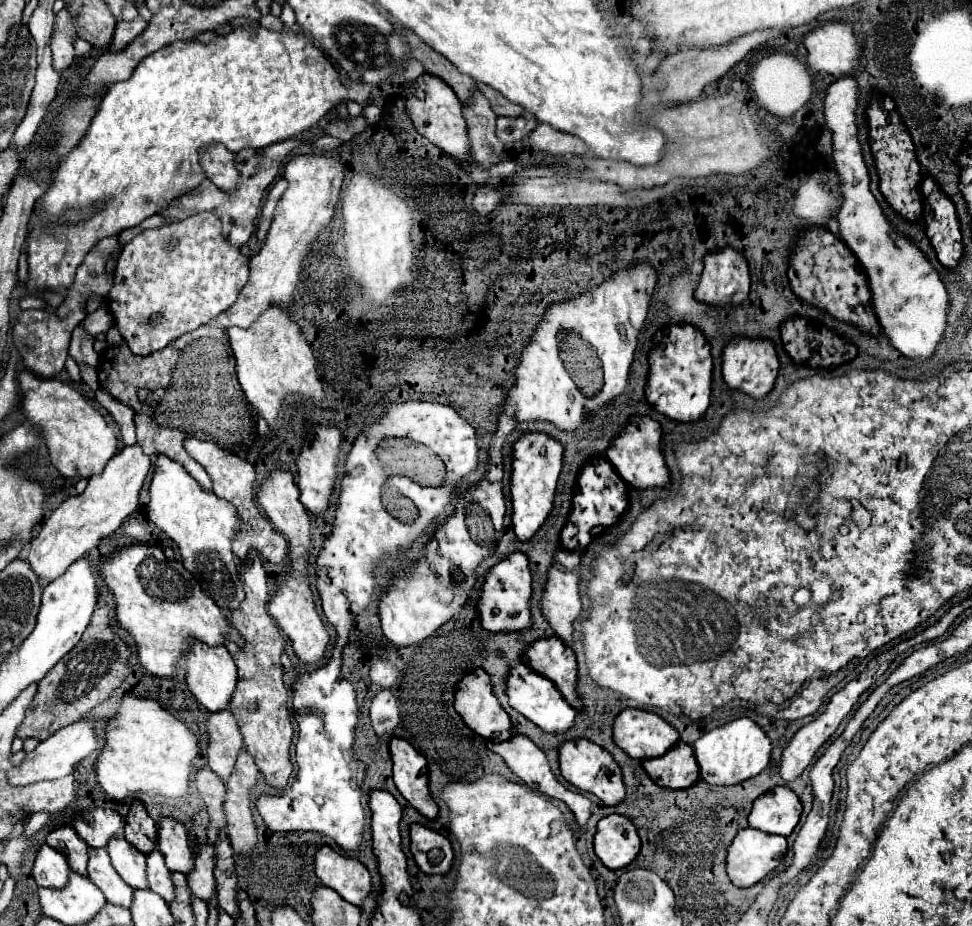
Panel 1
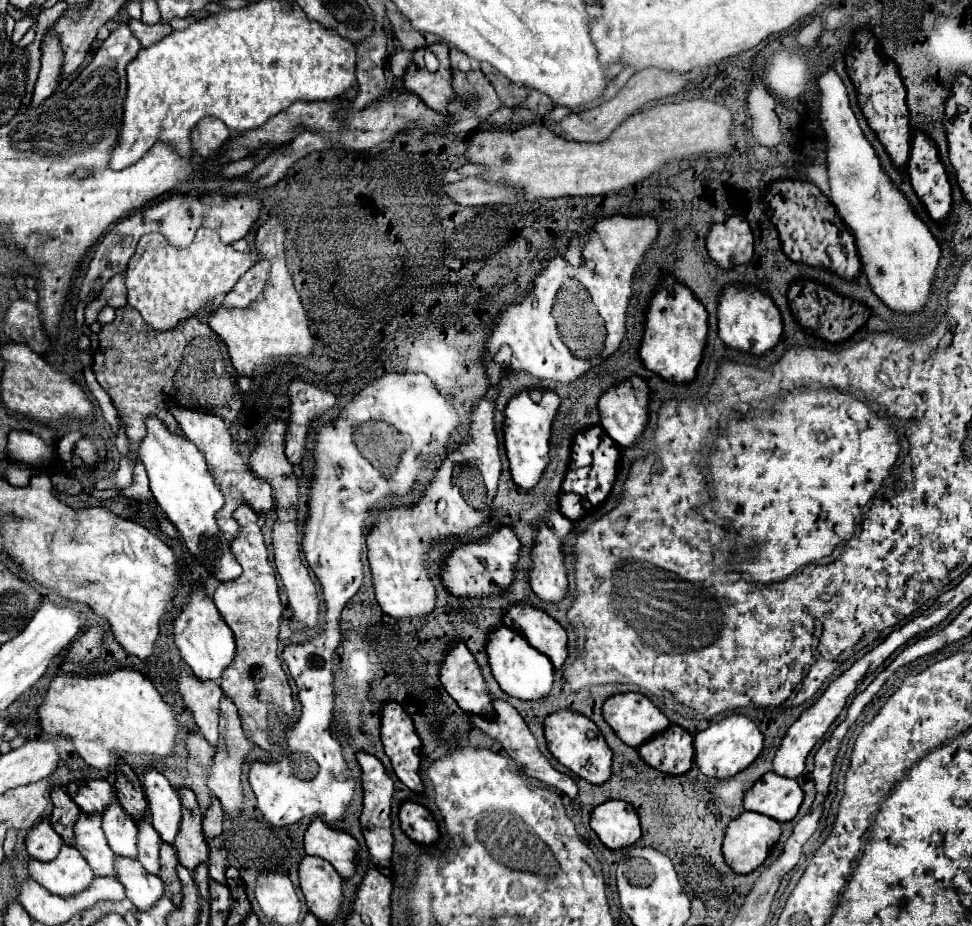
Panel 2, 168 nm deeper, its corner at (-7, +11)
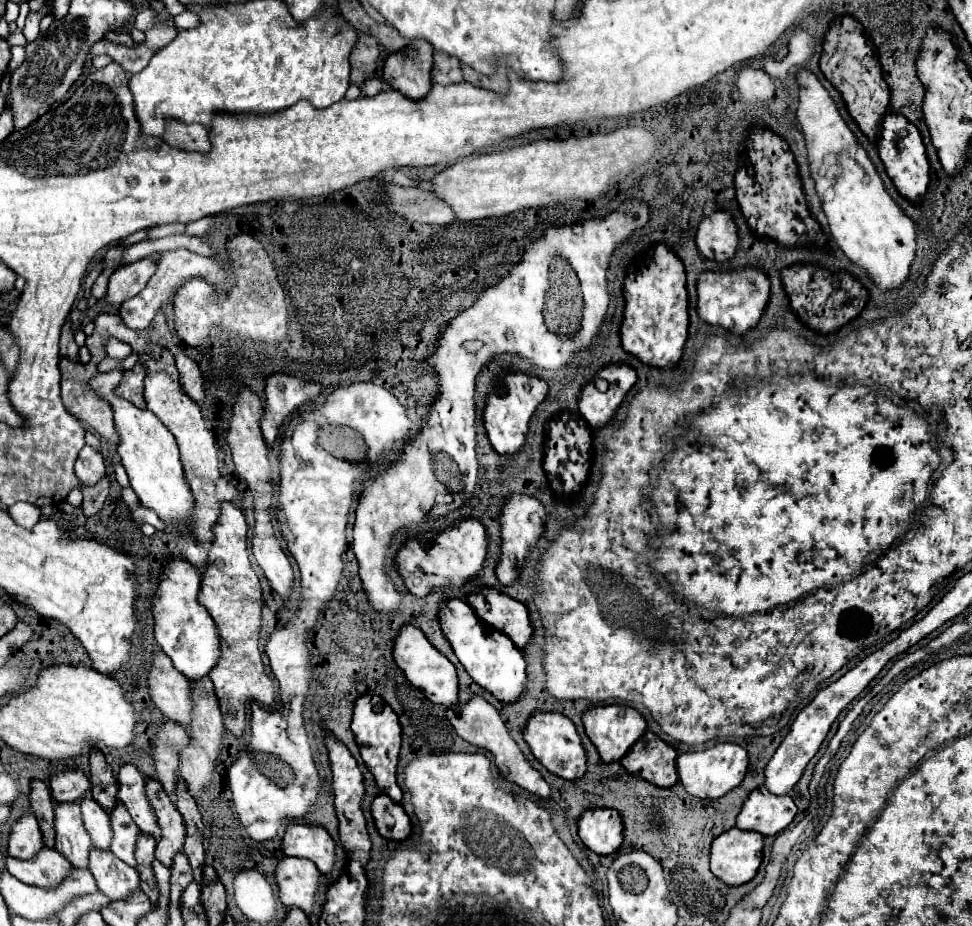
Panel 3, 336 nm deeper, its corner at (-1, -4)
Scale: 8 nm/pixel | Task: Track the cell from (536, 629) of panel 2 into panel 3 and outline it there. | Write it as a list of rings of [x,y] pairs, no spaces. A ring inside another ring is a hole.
[[[482,589],[480,593],[468,595],[468,605],[476,611],[480,621],[484,621],[486,625],[494,627],[496,631],[508,635],[518,649],[526,649],[530,645],[530,641],[534,637],[534,627],[532,627],[530,613],[526,609],[526,605],[522,605],[520,601],[514,601],[514,599],[510,599],[508,595],[504,595],[496,589]]]

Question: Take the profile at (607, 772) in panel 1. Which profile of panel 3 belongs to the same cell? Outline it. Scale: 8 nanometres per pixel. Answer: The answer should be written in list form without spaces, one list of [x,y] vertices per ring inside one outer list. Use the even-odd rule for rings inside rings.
[[[540,713],[540,715],[532,715],[532,719],[528,721],[528,727],[524,731],[524,739],[530,745],[536,761],[540,765],[544,765],[550,773],[568,779],[568,781],[576,781],[582,779],[586,775],[586,751],[582,747],[582,741],[576,733],[574,723],[560,715],[560,713]]]

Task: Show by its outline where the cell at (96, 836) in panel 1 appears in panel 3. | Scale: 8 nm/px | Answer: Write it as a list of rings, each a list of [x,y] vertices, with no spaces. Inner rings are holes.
[[[80,769],[58,773],[52,777],[50,783],[52,783],[50,785],[52,797],[56,803],[76,803],[86,795],[90,795],[90,787],[92,787],[88,777]]]

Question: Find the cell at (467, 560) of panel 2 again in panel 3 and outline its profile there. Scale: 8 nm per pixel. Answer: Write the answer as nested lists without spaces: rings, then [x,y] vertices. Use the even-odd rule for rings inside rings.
[[[468,519],[468,521],[456,523],[444,533],[438,533],[438,535],[426,533],[426,535],[420,535],[420,539],[410,539],[398,551],[396,563],[406,581],[406,587],[416,597],[426,597],[436,587],[452,587],[452,589],[462,587],[466,583],[466,577],[472,577],[482,571],[486,563],[486,553],[488,553],[486,527],[476,519]],[[404,571],[410,571],[410,573],[406,575]]]

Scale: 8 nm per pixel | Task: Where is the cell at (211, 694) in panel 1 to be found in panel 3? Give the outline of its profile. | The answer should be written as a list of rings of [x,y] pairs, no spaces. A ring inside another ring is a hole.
[[[172,559],[160,577],[160,587],[152,601],[154,637],[162,651],[172,659],[172,665],[188,679],[198,681],[206,677],[220,661],[220,635],[210,613],[198,603],[202,573],[196,571],[186,559]]]

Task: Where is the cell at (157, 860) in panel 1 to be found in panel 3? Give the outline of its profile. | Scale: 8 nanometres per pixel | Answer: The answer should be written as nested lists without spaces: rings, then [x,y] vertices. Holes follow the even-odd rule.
[[[120,803],[120,807],[116,807],[116,811],[110,813],[110,819],[112,819],[112,831],[114,831],[112,853],[136,869],[138,863],[136,863],[134,851],[136,851],[136,841],[138,841],[140,829],[136,827],[134,819],[130,817],[128,809],[122,803]]]

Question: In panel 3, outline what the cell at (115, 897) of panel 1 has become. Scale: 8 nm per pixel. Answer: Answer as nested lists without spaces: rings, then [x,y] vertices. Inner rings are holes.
[[[56,805],[56,851],[62,853],[72,867],[88,869],[88,855],[92,849],[90,835],[82,821],[78,805]]]

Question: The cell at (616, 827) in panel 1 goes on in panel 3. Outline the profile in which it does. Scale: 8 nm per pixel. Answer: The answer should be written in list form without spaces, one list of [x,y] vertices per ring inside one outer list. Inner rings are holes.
[[[596,809],[584,811],[578,821],[582,843],[596,855],[614,855],[624,843],[624,827],[618,811]]]

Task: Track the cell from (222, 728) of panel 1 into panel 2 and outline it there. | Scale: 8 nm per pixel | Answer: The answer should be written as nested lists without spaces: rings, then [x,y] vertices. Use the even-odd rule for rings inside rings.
[[[186,664],[180,666],[178,692],[192,712],[194,722],[202,736],[214,746],[218,744],[218,702],[222,698],[222,688],[216,680],[198,680]]]

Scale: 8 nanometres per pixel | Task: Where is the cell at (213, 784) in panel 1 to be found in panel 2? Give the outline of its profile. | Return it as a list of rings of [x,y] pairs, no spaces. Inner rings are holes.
[[[200,732],[186,734],[186,748],[188,748],[188,762],[186,762],[188,786],[196,794],[198,806],[206,810],[212,800],[212,792],[206,788],[206,770],[210,766],[214,748],[206,742],[206,738]]]

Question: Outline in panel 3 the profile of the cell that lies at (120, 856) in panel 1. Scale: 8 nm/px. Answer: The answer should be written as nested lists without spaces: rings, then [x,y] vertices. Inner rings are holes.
[[[84,797],[80,801],[82,815],[84,815],[84,827],[92,839],[92,845],[96,849],[108,851],[112,843],[112,825],[110,825],[110,815],[92,799]]]

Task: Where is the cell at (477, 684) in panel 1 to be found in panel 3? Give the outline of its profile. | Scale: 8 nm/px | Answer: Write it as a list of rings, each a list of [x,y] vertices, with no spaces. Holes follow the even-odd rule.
[[[402,627],[400,635],[396,637],[396,645],[394,645],[394,655],[396,655],[396,663],[400,663],[400,669],[404,671],[404,675],[408,677],[408,681],[418,687],[420,691],[426,693],[426,697],[432,703],[444,705],[452,711],[460,711],[460,701],[458,701],[458,675],[456,675],[456,667],[448,661],[448,657],[444,657],[440,651],[436,651],[436,647],[432,647],[432,643],[426,639],[426,635],[414,627]]]

